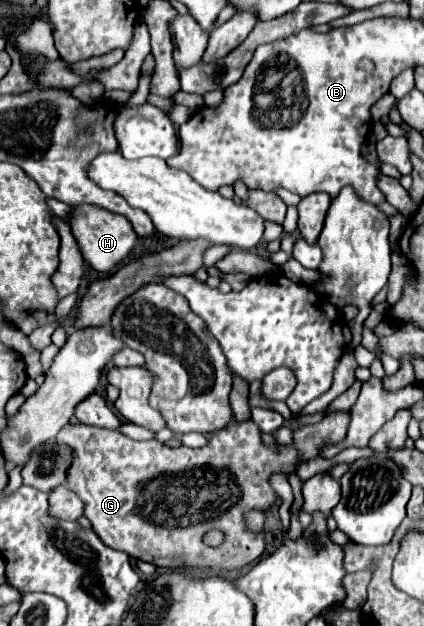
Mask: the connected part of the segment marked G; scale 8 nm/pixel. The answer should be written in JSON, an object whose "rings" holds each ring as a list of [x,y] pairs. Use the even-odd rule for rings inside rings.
{"rings":[[[331,412],[316,424],[294,430],[294,451],[292,445],[278,445],[276,452],[261,442],[255,422],[231,422],[221,432],[213,432],[207,446],[199,450],[185,446],[167,448],[157,440],[135,442],[117,430],[81,422],[67,424],[55,442],[71,448],[73,462],[67,470],[65,486],[61,484],[49,492],[49,514],[59,520],[77,520],[85,514],[105,544],[159,568],[197,572],[237,570],[257,560],[265,550],[263,534],[249,534],[243,514],[251,508],[269,510],[273,506],[273,490],[269,490],[267,482],[270,474],[287,476],[296,471],[299,461],[319,456],[318,450],[314,451],[317,439],[341,442],[347,428],[349,412]],[[211,528],[225,532],[225,542],[219,548],[209,548],[201,542],[203,534]]]}

